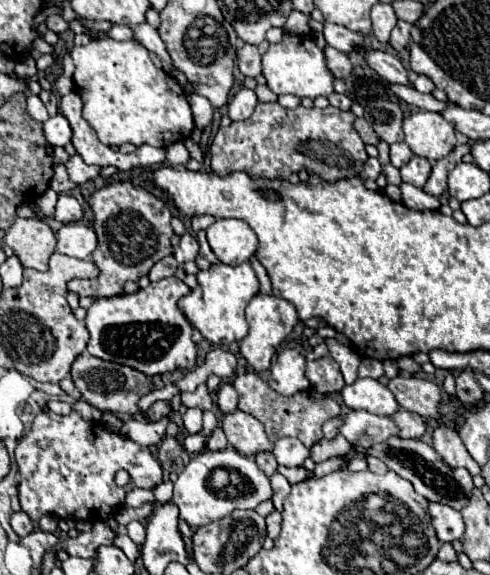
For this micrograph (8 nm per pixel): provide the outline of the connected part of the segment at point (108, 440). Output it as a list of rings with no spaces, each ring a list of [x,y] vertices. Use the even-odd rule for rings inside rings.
[[[40,412],[34,418],[30,432],[18,440],[16,464],[20,474],[20,506],[30,516],[34,528],[38,528],[38,520],[44,514],[52,514],[62,520],[106,520],[106,516],[124,504],[126,490],[154,490],[162,484],[160,462],[146,446],[110,432],[100,422],[86,422],[76,412],[68,416]],[[118,470],[126,470],[130,474],[130,482],[124,488],[118,488],[114,482],[114,474]]]

